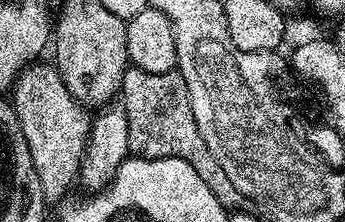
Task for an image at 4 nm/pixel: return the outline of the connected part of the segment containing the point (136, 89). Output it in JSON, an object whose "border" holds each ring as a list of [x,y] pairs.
{"border":[[[128,66],[123,78],[121,102],[129,121],[129,152],[140,159],[173,159],[180,154],[179,143],[187,147],[192,137],[198,136],[197,121],[193,117],[193,105],[189,101],[189,89],[180,71],[169,73],[145,73],[145,69]]]}

